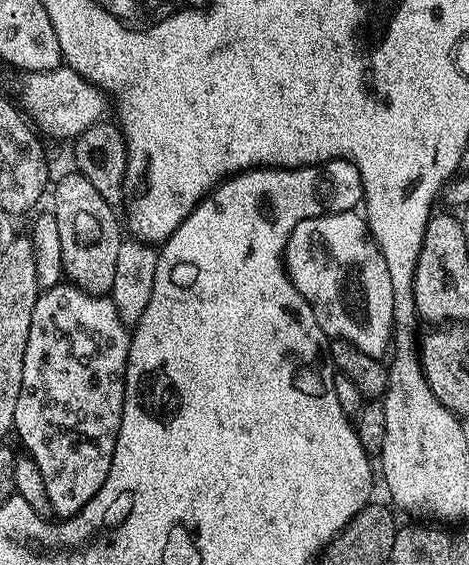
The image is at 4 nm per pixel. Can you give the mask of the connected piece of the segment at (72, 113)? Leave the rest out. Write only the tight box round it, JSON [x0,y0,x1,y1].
[17,68,107,139]

